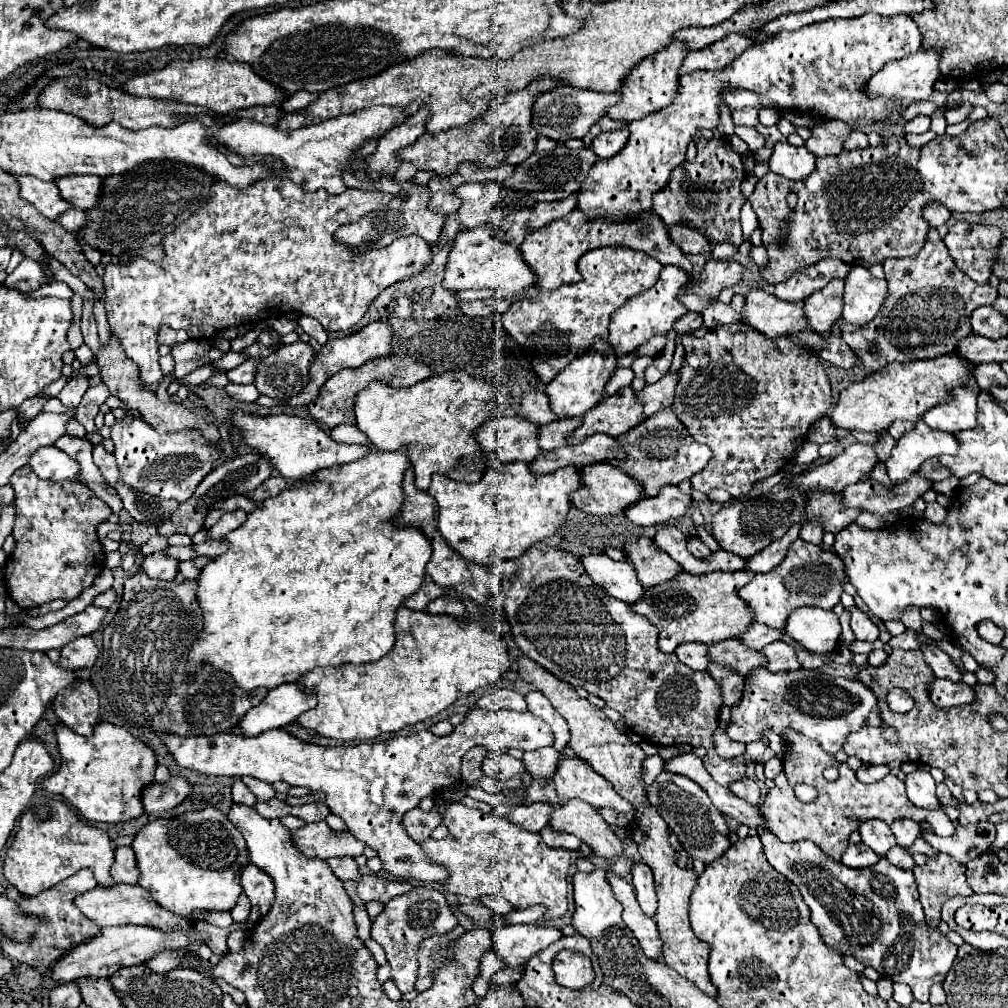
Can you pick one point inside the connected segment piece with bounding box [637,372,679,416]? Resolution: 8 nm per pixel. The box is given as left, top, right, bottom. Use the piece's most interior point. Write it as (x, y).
(660, 395)

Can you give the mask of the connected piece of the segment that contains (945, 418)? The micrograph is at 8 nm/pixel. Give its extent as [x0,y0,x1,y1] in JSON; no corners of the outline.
[923,386,977,434]

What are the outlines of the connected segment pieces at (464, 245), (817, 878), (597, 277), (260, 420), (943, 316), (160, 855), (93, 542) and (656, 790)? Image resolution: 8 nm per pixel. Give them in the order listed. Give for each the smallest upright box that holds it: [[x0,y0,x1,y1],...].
[[443,226,537,294],[757,830,957,1000],[501,248,661,382],[229,410,371,480],[837,228,997,374],[133,808,249,916],[3,466,111,608],[647,772,731,864]]

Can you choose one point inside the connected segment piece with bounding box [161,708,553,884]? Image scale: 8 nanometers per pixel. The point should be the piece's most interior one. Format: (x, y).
(371, 785)

